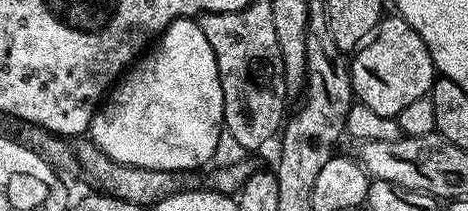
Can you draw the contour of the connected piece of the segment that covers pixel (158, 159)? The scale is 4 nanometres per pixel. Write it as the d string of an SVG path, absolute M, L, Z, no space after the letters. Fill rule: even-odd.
M196 19L171 22L171 26L160 33L160 40L161 45L150 56L142 55L139 63L124 73L123 79L112 89L103 106L94 111L87 136L100 152L107 154L107 158L112 160L121 148L121 164L185 174L188 168L203 167L216 154L221 136L223 140L223 86L219 86L219 70L215 54L211 50L211 42L207 42L207 34L203 34ZM121 112L145 112L145 116L153 116L153 128L149 128L149 132L153 132L153 136L157 136L161 144L121 144ZM141 148L145 148L145 152L149 152L149 148L161 148L161 152L153 152L153 160L141 160Z

